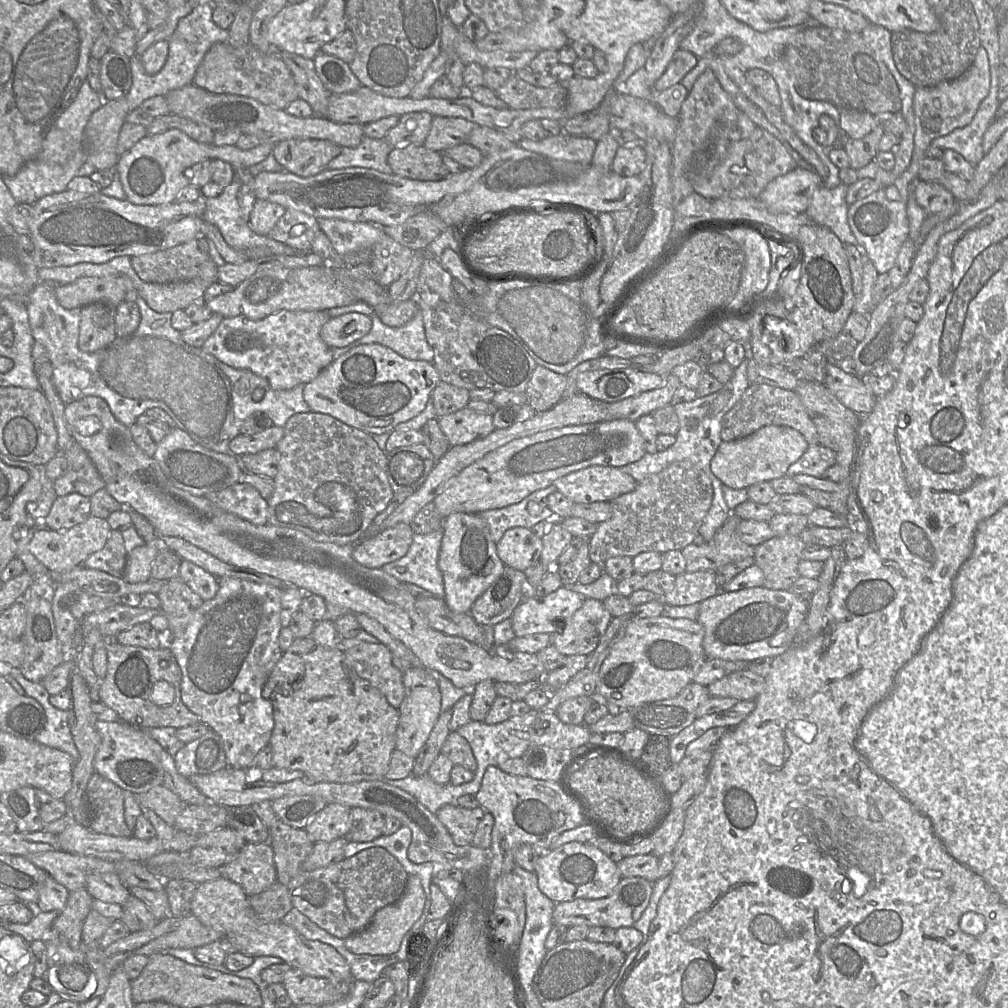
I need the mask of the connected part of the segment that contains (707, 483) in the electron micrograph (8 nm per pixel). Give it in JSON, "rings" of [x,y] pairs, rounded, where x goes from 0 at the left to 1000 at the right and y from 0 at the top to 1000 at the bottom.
{"rings":[[[683,456],[667,459],[654,469],[633,478],[631,484],[605,497],[607,512],[592,520],[588,531],[583,535],[586,558],[598,561],[606,553],[629,552],[643,547],[656,550],[665,546],[677,546],[686,540],[692,531],[707,495],[707,482],[703,473]]]}

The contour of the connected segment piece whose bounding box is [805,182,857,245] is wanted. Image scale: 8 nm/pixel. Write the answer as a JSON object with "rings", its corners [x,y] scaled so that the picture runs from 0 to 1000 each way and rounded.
{"rings":[[[835,181],[825,188],[814,184],[807,191],[799,211],[805,220],[822,226],[836,242],[850,243],[841,221],[841,187]]]}

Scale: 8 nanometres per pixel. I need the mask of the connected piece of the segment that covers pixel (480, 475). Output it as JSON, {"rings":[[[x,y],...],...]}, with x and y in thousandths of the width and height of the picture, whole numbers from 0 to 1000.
{"rings":[[[609,416],[546,426],[511,436],[460,464],[442,481],[438,490],[430,496],[430,499],[438,515],[453,508],[475,510],[482,506],[495,505],[515,499],[530,487],[544,483],[552,475],[566,468],[587,461],[614,464],[635,456],[640,449],[642,448],[638,434],[632,426],[630,419],[622,416]]]}

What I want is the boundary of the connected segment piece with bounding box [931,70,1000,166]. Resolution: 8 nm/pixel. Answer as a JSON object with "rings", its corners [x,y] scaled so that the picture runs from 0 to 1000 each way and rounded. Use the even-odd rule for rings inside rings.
{"rings":[[[982,69],[981,92],[972,102],[964,120],[939,134],[928,137],[924,144],[935,149],[946,149],[966,165],[971,162],[977,155],[974,148],[975,135],[988,118],[988,111],[992,104],[990,89],[990,75],[984,73],[984,69]]]}

